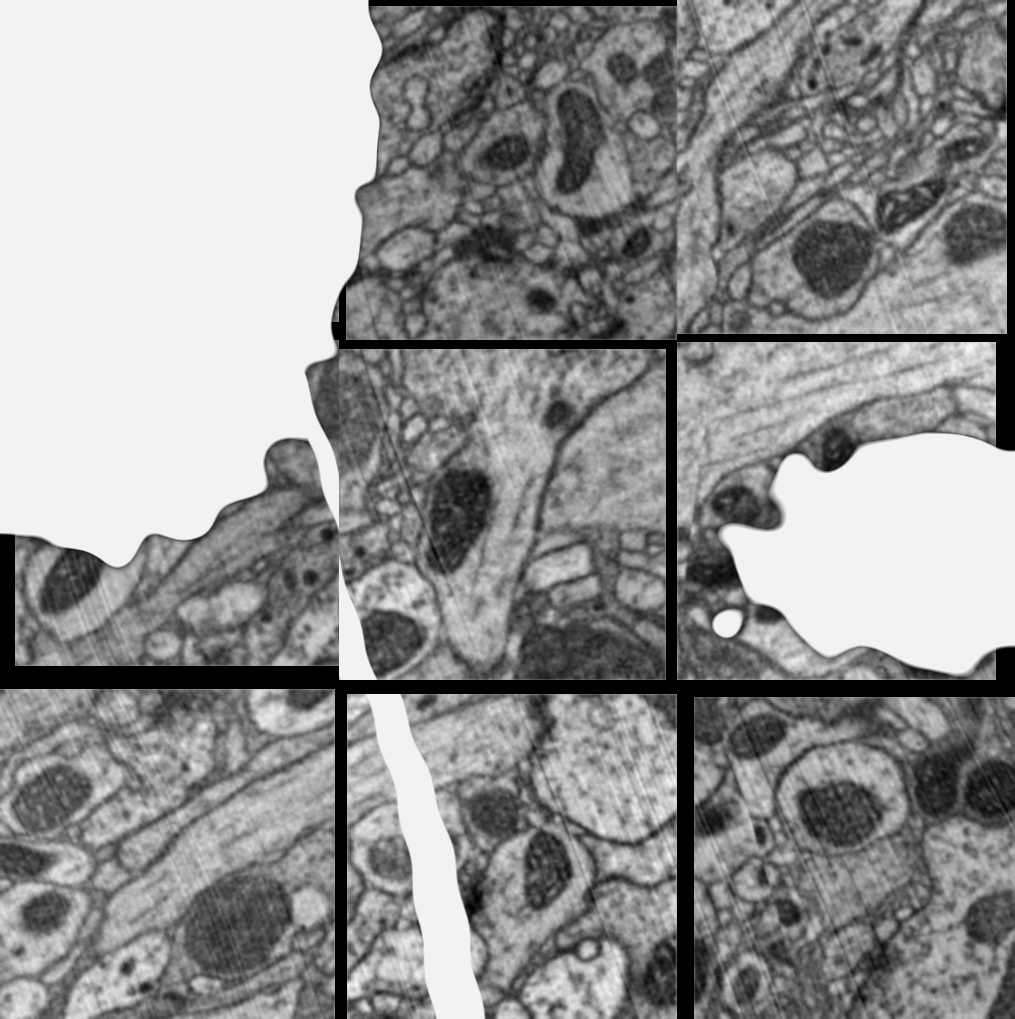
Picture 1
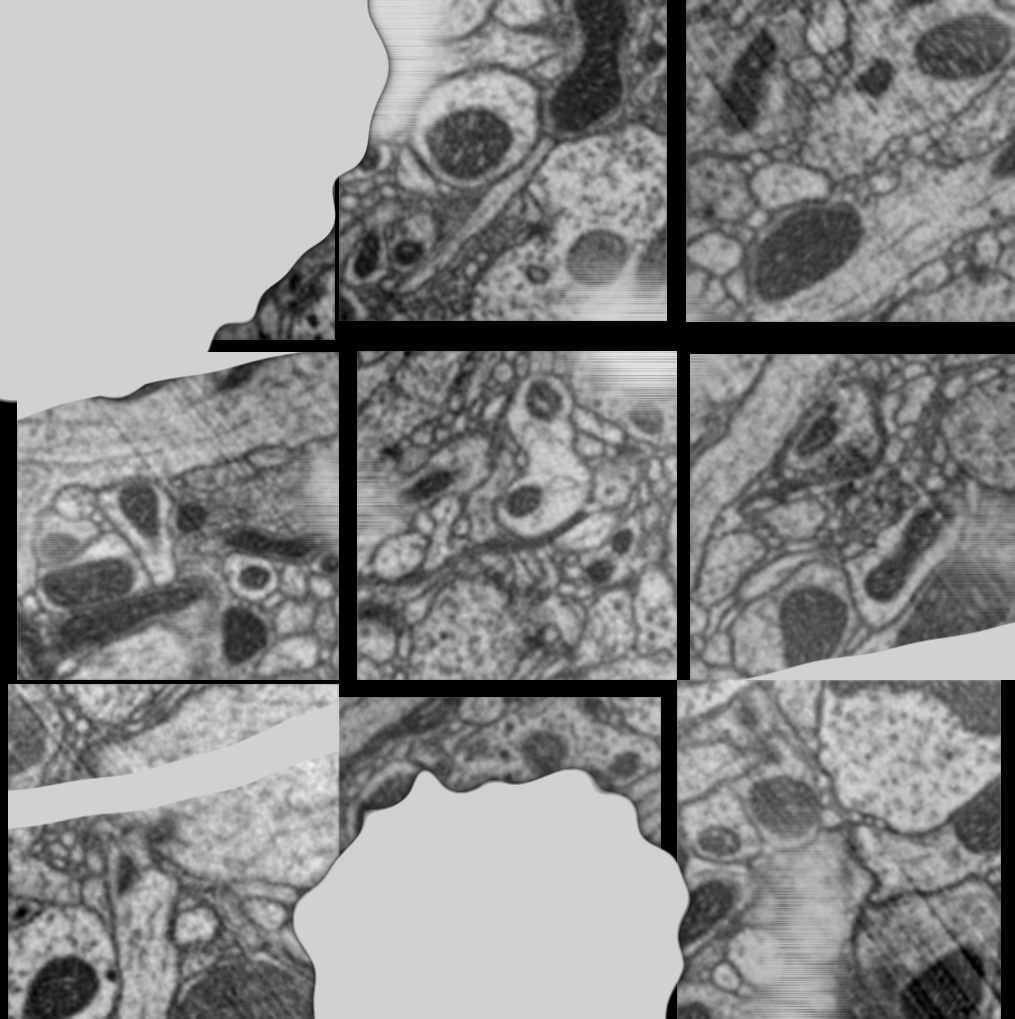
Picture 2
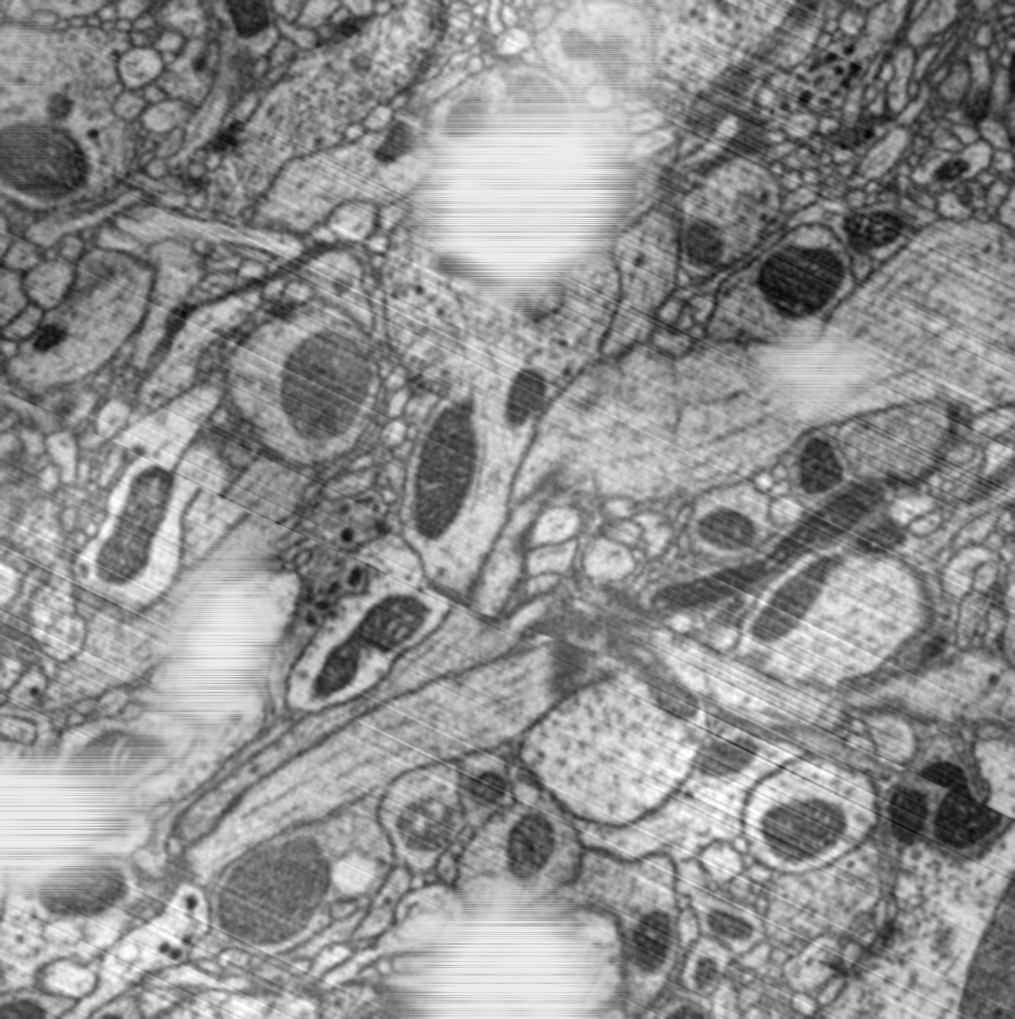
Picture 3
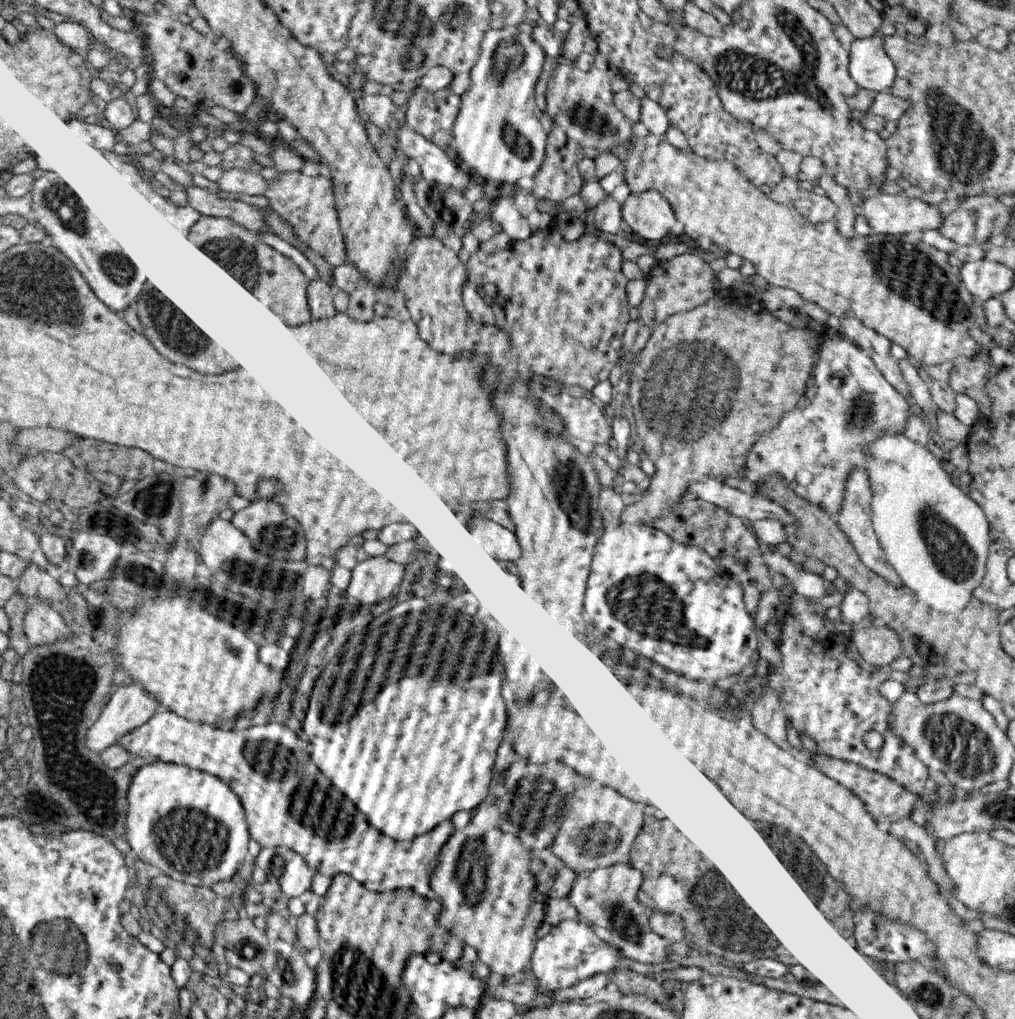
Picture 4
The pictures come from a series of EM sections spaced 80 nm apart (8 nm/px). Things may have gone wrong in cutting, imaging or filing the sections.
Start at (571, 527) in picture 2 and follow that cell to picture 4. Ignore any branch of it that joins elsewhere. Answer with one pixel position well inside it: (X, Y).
(435, 165)

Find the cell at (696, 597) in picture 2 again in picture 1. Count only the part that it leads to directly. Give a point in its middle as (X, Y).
(750, 193)

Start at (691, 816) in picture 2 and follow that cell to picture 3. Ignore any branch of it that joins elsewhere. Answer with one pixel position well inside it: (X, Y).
(423, 813)

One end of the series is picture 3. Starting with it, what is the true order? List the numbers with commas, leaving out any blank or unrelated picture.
3, 1, 4, 2

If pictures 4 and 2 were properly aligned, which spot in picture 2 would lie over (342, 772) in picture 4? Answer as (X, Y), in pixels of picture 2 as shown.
(981, 781)

